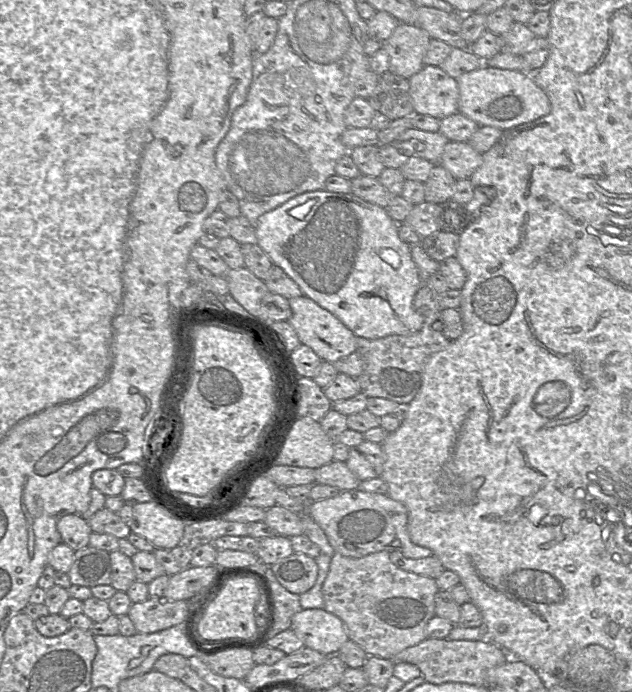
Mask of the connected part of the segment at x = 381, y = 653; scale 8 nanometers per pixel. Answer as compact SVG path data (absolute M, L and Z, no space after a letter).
M335 552L322 587L323 608L344 623L349 640L359 645L368 656L393 661L398 653L427 638L427 623L436 615L435 596L438 591L436 579L399 569L391 562L389 552L376 552L361 558Z

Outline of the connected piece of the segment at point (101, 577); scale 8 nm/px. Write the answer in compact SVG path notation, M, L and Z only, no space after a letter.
M86 546L74 552L74 561L68 571L72 585L92 588L111 583L110 552Z

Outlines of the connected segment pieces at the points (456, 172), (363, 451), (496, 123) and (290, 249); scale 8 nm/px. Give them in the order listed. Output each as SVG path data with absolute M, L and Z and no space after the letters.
M449 141L444 148L439 164L457 180L471 177L481 163L482 154L468 142Z
M364 440L360 445L349 449L349 457L345 463L360 482L382 476L385 453L381 444Z
M483 64L462 74L456 80L459 88L459 112L479 126L493 126L505 131L537 120L551 111L548 96L529 72L494 68Z
M316 190L297 195L262 214L255 226L257 244L301 289L304 296L336 316L356 336L369 340L390 335L412 335L423 325L414 307L414 297L422 286L411 256L411 246L398 235L398 226L385 208L353 193Z

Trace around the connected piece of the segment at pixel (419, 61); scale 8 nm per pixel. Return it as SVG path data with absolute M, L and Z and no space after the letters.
M398 23L391 36L382 43L388 52L389 71L409 79L424 66L430 35L417 24Z

